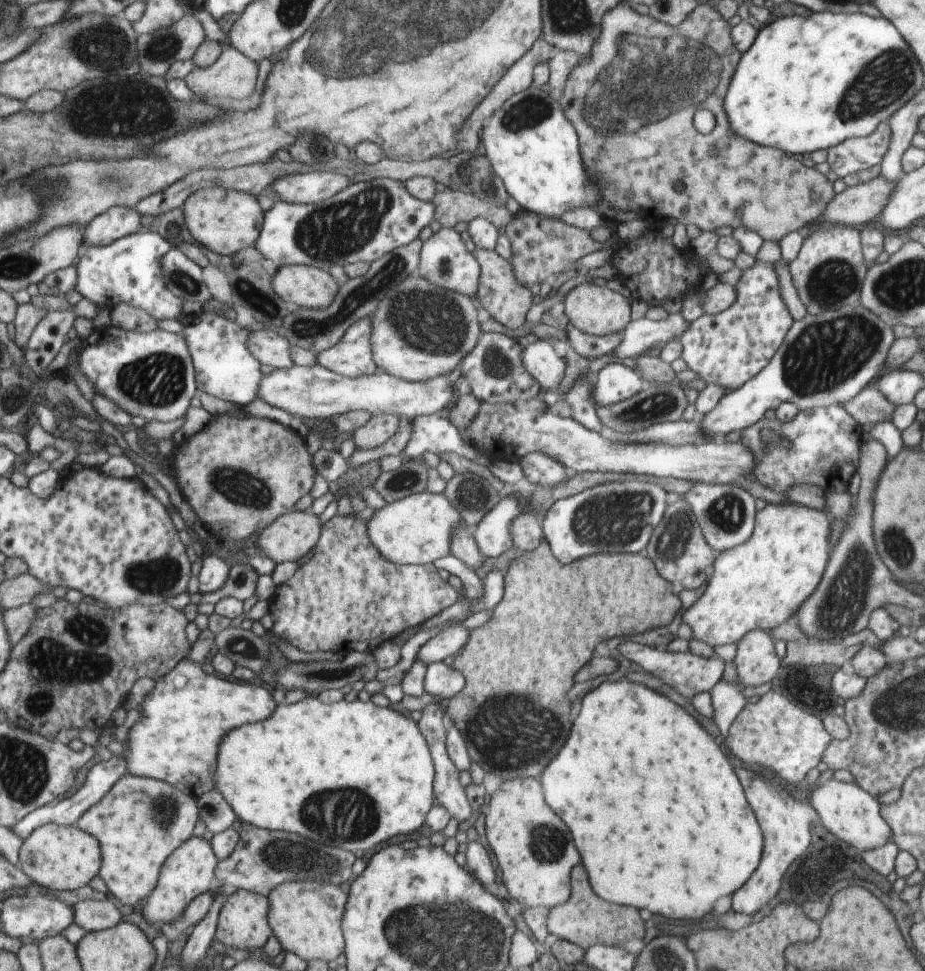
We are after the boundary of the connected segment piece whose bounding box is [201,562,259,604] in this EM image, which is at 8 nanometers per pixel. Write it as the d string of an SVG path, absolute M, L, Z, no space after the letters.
M248 562L230 563L226 584L214 593L205 592L201 596L201 603L215 604L224 597L234 597L243 603L244 600L255 594L258 577L259 574Z

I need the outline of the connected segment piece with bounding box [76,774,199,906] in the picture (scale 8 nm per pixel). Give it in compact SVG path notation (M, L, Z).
M126 774L97 805L82 814L76 826L94 838L102 838L106 862L102 862L99 875L112 896L132 906L156 888L166 858L192 836L198 822L198 809L194 798L170 783Z

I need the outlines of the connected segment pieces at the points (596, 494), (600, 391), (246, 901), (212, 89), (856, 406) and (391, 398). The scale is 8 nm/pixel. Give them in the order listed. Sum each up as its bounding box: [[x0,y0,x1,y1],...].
[[542,481,671,564],[593,362,645,408],[216,890,273,950],[183,47,258,99],[842,381,897,428],[258,365,457,420]]

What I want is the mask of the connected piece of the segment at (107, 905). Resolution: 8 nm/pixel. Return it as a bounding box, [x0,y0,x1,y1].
[73,899,122,932]

